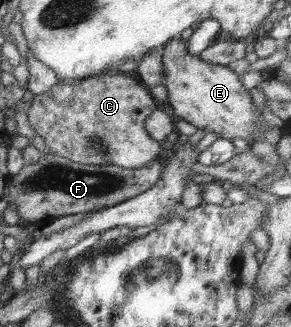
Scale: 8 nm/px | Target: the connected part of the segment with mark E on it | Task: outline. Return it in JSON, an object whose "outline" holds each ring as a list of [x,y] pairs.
{"outline":[[[180,37],[168,41],[161,49],[164,69],[163,83],[168,91],[168,103],[176,118],[203,128],[209,139],[214,137],[232,140],[244,138],[253,144],[263,136],[267,128],[264,117],[256,111],[250,93],[241,83],[242,77],[224,65],[211,65],[199,55],[191,55],[187,41]]]}

